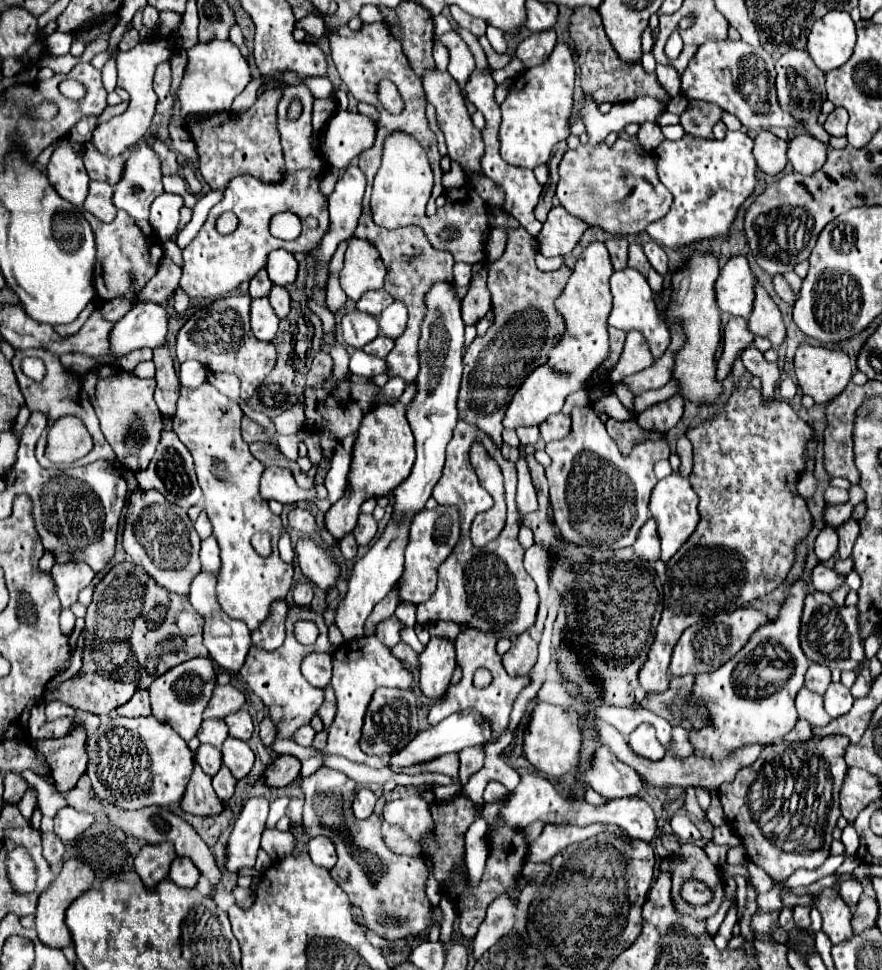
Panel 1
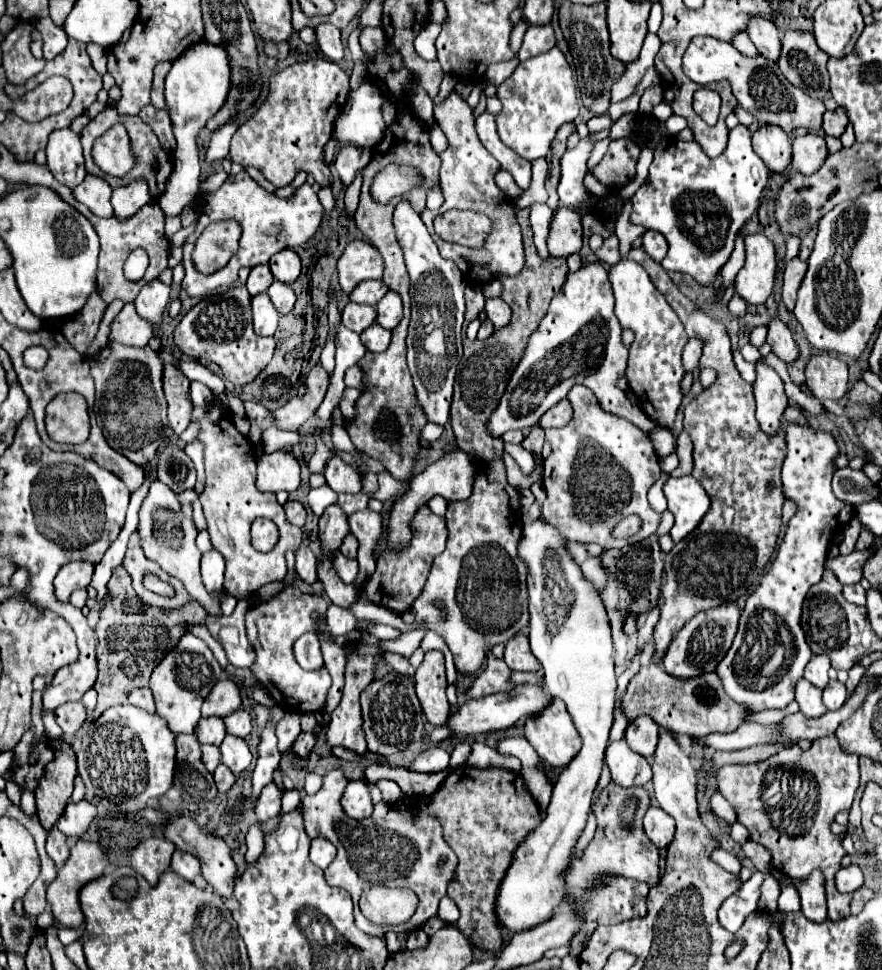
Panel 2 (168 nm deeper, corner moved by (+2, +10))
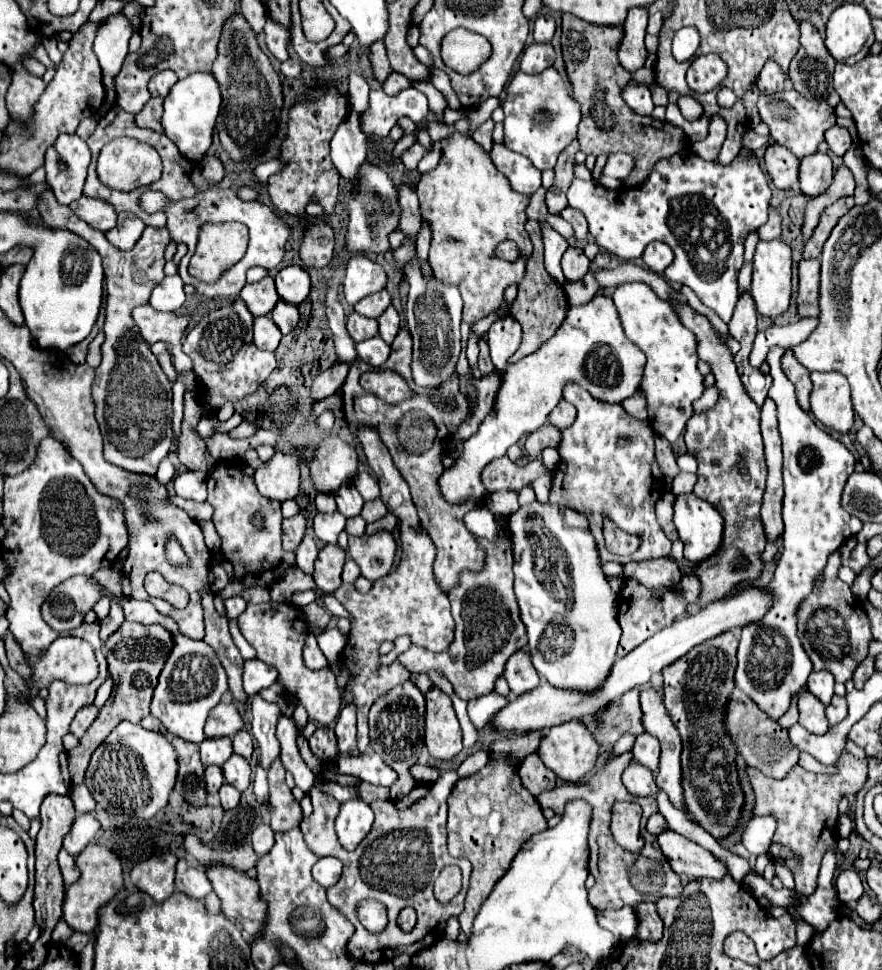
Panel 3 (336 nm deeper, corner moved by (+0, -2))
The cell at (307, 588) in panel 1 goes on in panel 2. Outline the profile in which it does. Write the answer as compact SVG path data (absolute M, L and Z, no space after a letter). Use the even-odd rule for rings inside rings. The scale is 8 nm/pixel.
M301 546L301 548L297 550L295 572L297 572L297 578L299 578L305 586L313 586L313 582L317 582L317 560L315 560L313 552L311 552L307 546Z

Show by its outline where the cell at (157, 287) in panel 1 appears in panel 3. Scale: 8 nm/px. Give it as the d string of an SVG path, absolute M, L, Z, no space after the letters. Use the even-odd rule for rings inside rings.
M103 332L95 336L95 340L89 344L89 354L87 354L87 364L97 368L101 362L101 344L103 344Z

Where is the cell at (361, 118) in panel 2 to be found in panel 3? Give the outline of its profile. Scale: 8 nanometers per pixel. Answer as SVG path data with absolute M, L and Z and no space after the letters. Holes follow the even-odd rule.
M413 86L393 96L385 94L383 90L371 90L369 96L369 110L361 116L361 128L369 138L385 138L403 116L419 124L429 112L425 94L415 90Z

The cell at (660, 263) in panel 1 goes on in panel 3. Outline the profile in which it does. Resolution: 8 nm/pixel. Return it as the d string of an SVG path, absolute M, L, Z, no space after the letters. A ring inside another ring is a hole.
M651 242L641 258L653 272L663 274L663 270L673 262L673 252L665 242Z

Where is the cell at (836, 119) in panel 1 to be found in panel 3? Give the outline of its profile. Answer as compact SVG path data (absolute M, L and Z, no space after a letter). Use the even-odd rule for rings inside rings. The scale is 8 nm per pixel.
M833 126L825 132L825 140L829 144L829 150L837 156L843 156L849 146L851 146L851 136L847 132L847 128L841 128L841 126Z

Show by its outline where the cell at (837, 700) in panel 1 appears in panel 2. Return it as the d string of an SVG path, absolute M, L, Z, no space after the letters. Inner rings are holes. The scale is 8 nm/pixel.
M829 680L827 688L823 690L823 704L827 710L837 710L847 700L847 688L839 680Z

